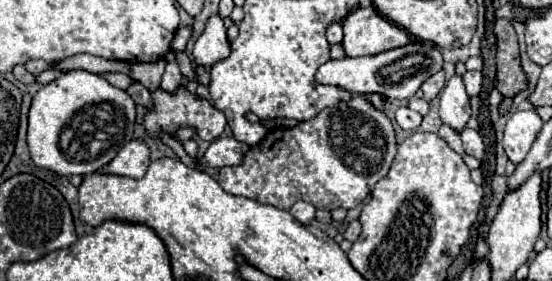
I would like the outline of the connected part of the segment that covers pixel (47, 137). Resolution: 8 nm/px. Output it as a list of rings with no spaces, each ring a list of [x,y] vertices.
[[[70,70],[42,86],[28,112],[28,150],[36,166],[58,176],[94,174],[132,140],[136,126],[136,104],[102,76]]]

